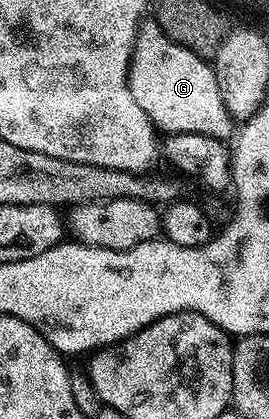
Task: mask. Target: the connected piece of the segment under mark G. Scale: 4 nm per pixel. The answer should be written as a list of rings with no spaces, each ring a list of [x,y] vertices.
[[[153,20],[139,23],[139,34],[135,37],[135,47],[131,53],[129,68],[129,88],[133,92],[133,100],[141,107],[141,112],[149,116],[151,125],[163,134],[180,134],[181,132],[197,132],[201,136],[211,136],[227,140],[236,133],[237,122],[232,118],[229,108],[225,108],[225,100],[221,100],[221,88],[217,84],[214,65],[204,55],[193,52],[181,44],[177,44]]]

